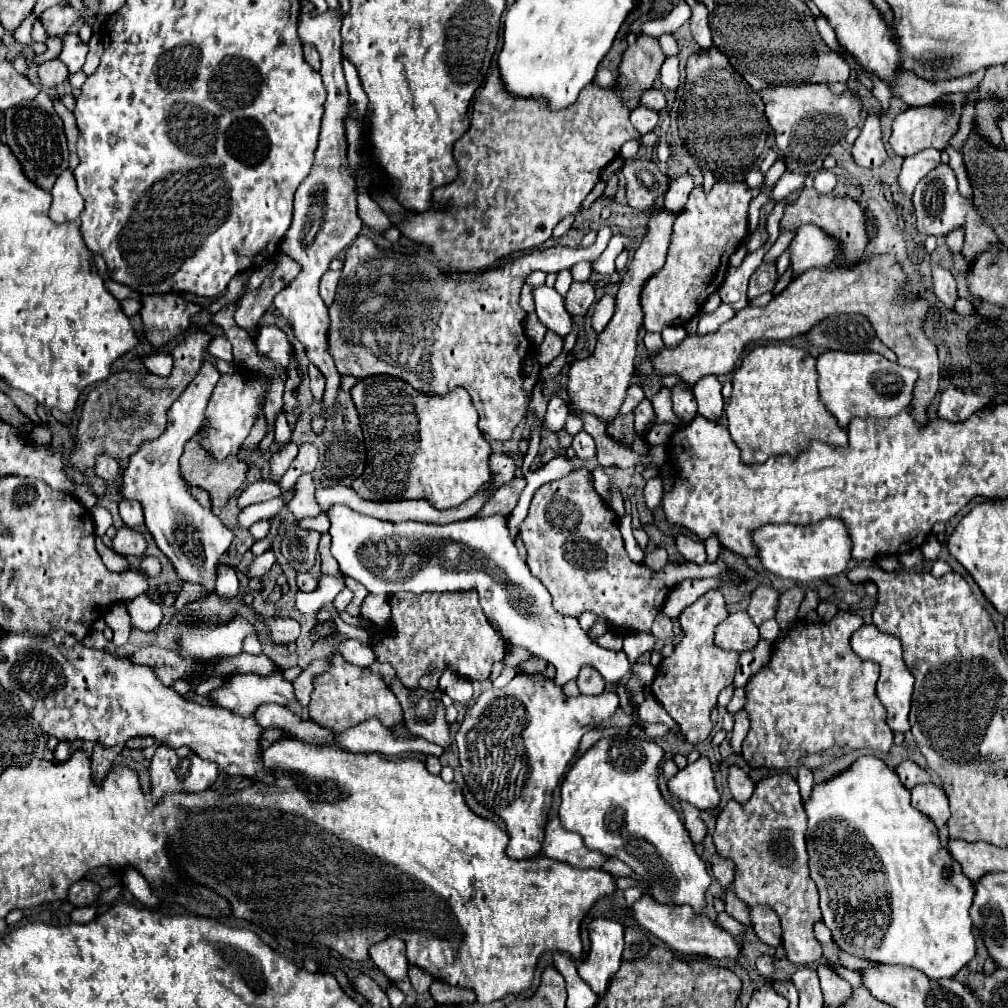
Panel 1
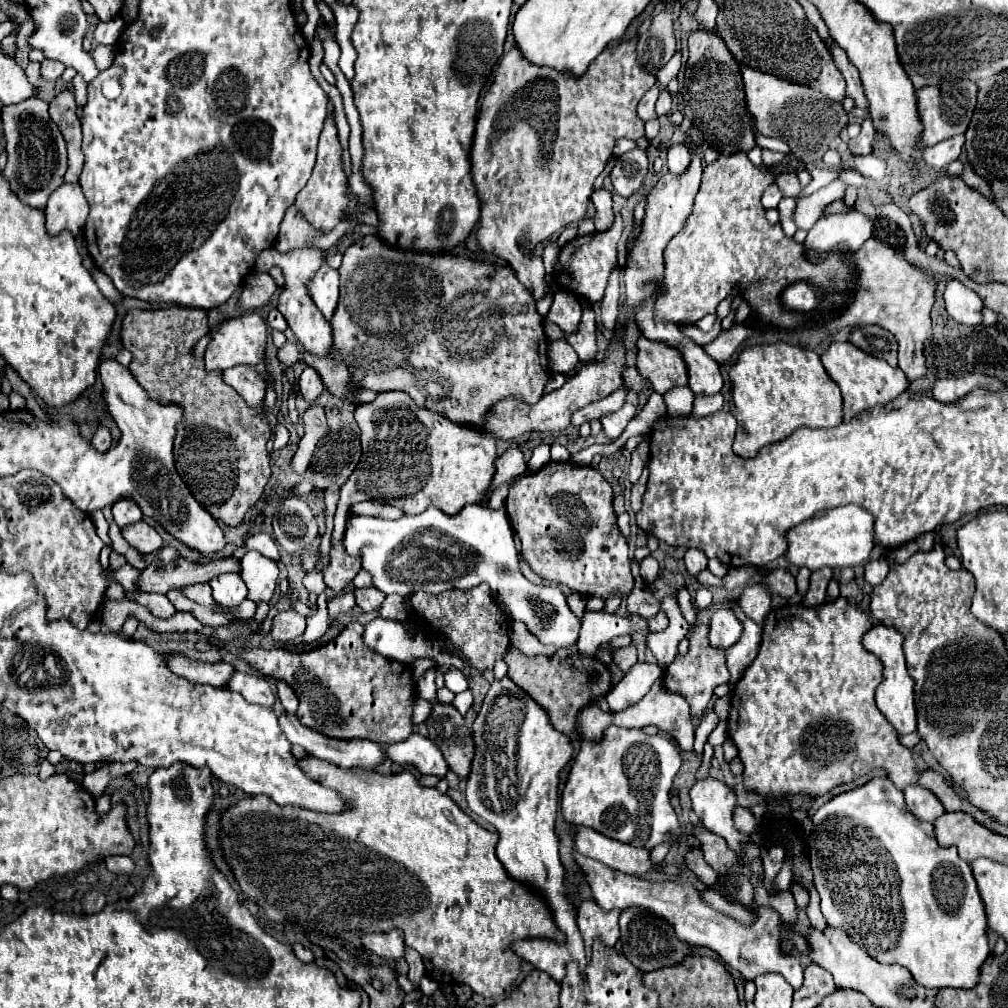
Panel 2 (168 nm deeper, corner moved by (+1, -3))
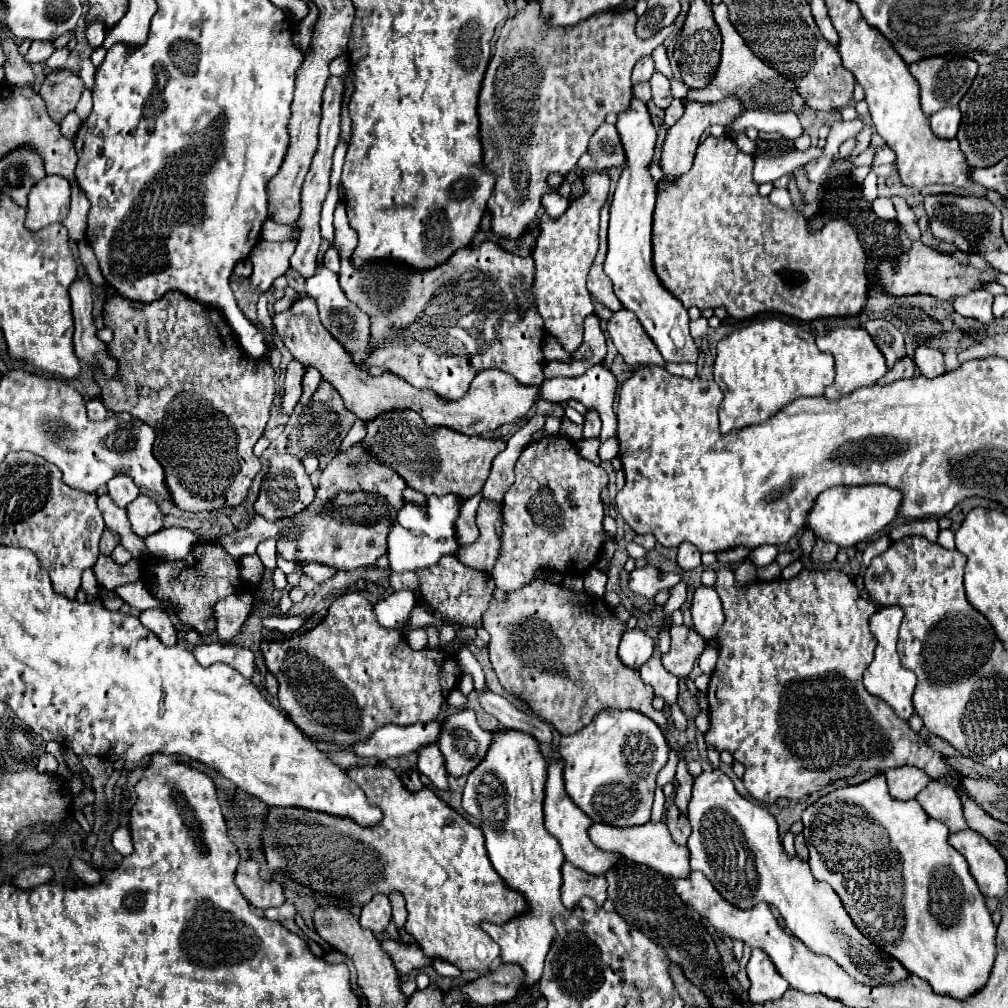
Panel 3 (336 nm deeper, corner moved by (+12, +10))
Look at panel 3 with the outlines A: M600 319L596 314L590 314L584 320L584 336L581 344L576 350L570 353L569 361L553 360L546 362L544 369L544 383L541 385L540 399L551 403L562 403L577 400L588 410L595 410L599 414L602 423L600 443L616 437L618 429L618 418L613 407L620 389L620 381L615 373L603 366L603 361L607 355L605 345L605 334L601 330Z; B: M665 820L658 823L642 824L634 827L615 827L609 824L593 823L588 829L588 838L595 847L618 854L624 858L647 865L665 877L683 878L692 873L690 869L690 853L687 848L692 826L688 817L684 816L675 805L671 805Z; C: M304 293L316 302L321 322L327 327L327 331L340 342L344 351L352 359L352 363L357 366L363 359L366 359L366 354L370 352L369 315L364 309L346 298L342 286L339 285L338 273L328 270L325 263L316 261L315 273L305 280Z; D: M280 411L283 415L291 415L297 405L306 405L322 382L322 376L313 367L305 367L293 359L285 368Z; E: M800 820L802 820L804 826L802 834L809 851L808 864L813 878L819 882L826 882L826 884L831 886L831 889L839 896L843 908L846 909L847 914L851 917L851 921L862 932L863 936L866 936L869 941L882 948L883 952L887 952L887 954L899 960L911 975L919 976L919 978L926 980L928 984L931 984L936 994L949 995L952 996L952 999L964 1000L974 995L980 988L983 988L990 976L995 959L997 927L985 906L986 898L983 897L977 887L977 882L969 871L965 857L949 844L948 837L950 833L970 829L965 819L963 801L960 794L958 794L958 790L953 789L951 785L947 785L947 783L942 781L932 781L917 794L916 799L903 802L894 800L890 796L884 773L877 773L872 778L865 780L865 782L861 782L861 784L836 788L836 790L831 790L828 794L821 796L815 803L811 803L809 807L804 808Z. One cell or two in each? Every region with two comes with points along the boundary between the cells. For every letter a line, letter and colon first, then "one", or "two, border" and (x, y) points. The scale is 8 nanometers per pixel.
A: two, border (601, 363), (595, 363), (580, 375), (574, 377), (559, 376), (544, 380)
B: two, border (665, 820), (671, 838), (678, 844), (686, 845)
C: one
D: two, border (306, 367), (301, 380), (301, 395), (297, 402), (298, 404)
E: two, border (916, 799), (920, 807), (930, 817), (941, 822), (950, 832)

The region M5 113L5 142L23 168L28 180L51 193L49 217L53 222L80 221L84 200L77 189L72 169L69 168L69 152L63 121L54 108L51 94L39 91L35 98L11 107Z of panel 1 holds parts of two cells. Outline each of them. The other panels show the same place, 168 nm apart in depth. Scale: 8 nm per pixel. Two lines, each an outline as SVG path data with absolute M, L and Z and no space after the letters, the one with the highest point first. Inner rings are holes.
M39 91L35 98L11 107L5 113L5 142L23 168L28 180L50 191L56 178L69 167L69 152L63 121L54 108L51 94Z
M67 167L63 173L59 174L50 193L52 201L50 201L49 217L53 222L80 221L84 200L78 192L72 169Z

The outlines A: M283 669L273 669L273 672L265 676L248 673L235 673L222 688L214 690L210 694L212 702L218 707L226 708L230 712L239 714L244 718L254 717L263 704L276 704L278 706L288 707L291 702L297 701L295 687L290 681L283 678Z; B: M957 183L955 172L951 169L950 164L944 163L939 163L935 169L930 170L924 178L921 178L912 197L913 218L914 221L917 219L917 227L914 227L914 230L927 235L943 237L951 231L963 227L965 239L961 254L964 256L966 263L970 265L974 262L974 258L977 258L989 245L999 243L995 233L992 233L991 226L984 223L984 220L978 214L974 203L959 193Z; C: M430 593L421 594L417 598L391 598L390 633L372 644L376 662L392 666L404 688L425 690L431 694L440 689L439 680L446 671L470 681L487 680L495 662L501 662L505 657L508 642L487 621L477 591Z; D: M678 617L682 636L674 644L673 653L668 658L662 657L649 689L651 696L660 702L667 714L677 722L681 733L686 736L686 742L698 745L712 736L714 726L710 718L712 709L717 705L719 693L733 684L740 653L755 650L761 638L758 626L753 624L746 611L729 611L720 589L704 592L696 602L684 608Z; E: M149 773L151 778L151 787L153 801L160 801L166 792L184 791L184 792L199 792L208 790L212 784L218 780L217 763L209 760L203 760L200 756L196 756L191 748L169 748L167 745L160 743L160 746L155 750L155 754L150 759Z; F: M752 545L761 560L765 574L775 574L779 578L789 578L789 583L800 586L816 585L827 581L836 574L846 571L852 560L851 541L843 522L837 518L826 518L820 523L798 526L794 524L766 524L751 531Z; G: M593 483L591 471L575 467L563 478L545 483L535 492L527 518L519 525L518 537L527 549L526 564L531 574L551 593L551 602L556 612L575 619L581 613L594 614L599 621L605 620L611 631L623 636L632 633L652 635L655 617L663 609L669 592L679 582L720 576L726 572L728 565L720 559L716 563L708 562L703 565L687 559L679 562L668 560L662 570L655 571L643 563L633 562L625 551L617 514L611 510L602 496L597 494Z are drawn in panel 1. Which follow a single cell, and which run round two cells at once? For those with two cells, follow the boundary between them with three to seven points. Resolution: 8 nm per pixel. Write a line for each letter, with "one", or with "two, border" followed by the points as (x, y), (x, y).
A: one
B: one
C: one
D: two, border (731, 612), (714, 629), (713, 640), (722, 649), (733, 650), (739, 653)
E: one
F: one
G: one

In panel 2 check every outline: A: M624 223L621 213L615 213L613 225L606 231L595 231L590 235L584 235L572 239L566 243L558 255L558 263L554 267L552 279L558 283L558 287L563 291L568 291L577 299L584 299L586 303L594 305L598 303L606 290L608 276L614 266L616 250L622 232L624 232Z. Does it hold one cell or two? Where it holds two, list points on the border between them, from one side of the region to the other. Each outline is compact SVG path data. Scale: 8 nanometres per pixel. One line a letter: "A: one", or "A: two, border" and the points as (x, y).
A: one

